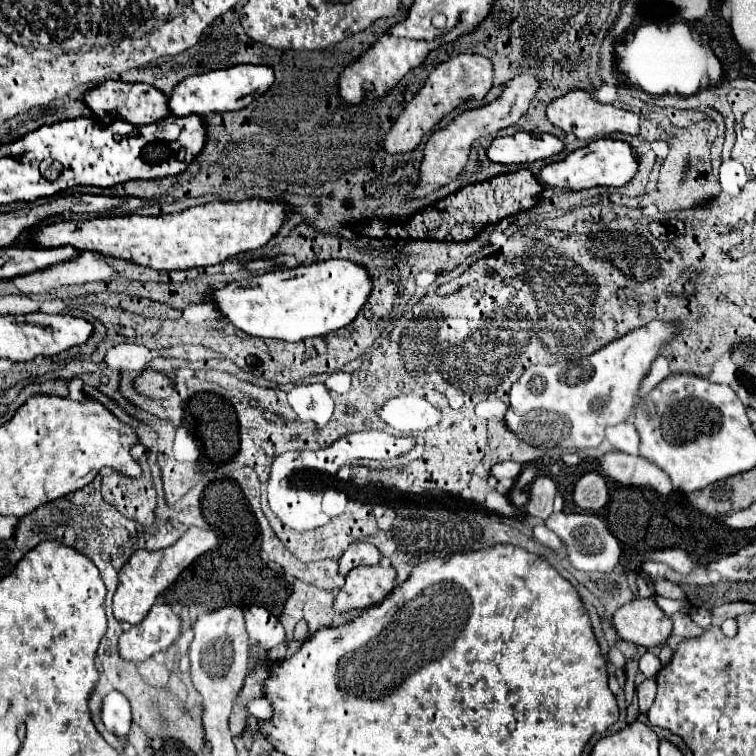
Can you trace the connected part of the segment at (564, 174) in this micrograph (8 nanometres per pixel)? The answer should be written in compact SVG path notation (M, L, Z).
M603 137L603 139L591 141L583 149L569 153L563 161L555 161L555 163L545 165L541 169L541 173L537 175L537 179L547 187L569 187L573 191L597 187L597 185L621 187L633 179L633 175L637 173L637 167L639 167L639 161L633 155L633 147L627 141Z

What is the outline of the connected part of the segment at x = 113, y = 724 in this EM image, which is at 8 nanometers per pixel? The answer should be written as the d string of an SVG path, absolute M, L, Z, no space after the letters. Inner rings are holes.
M111 691L103 701L101 719L103 719L105 727L107 727L107 731L111 731L113 735L117 735L121 739L127 739L127 735L131 731L129 701L119 691Z

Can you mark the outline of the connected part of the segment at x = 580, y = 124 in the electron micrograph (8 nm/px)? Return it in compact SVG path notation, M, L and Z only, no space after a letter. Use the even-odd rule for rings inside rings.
M571 89L567 95L557 97L553 103L549 103L547 117L553 125L561 127L565 133L575 133L579 139L595 139L599 135L607 135L615 131L629 133L629 135L639 133L639 117L635 113L615 109L613 105L601 105L585 89Z

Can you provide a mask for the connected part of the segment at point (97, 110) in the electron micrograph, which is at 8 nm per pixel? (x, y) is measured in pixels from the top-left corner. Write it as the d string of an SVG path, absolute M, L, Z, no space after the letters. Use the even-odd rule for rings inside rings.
M105 81L103 85L85 93L85 103L93 111L93 115L103 123L109 123L113 119L123 119L123 121L129 121L133 125L149 125L149 123L163 121L165 117L171 115L169 97L163 91L159 91L157 87L147 85L147 83Z

